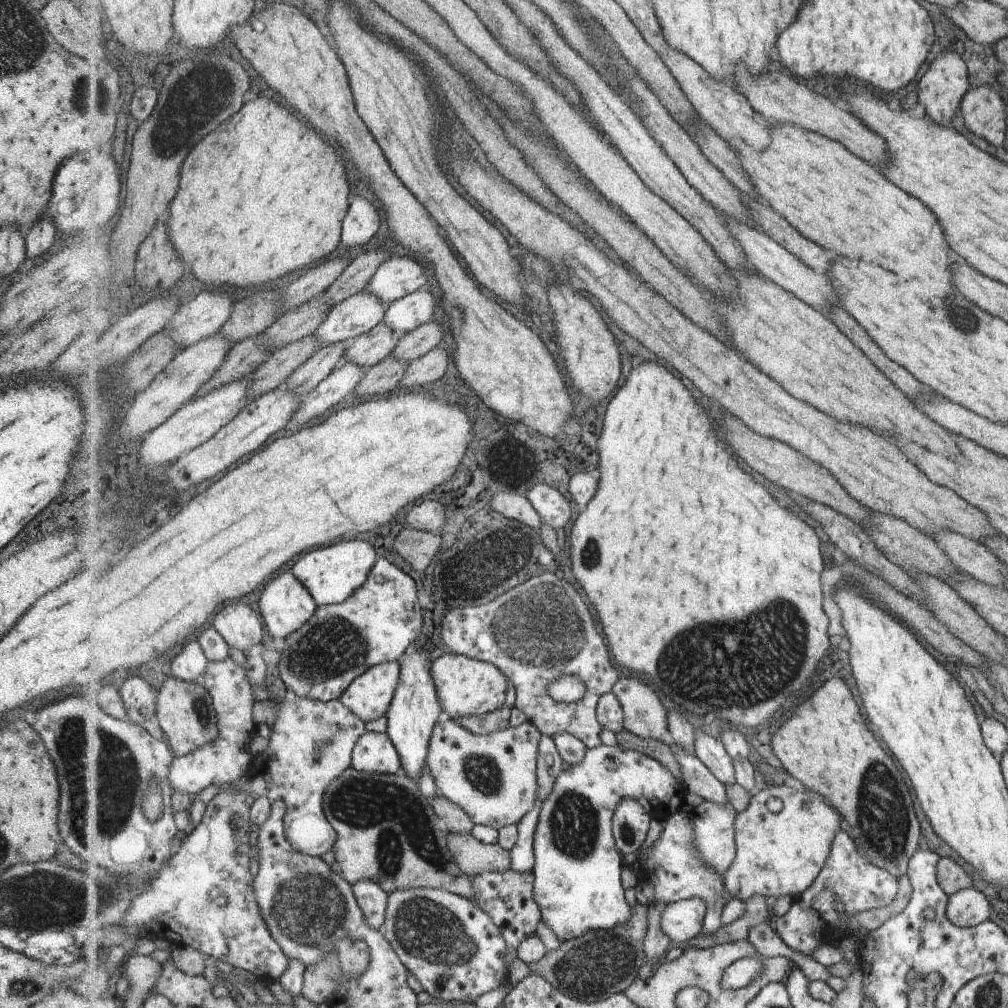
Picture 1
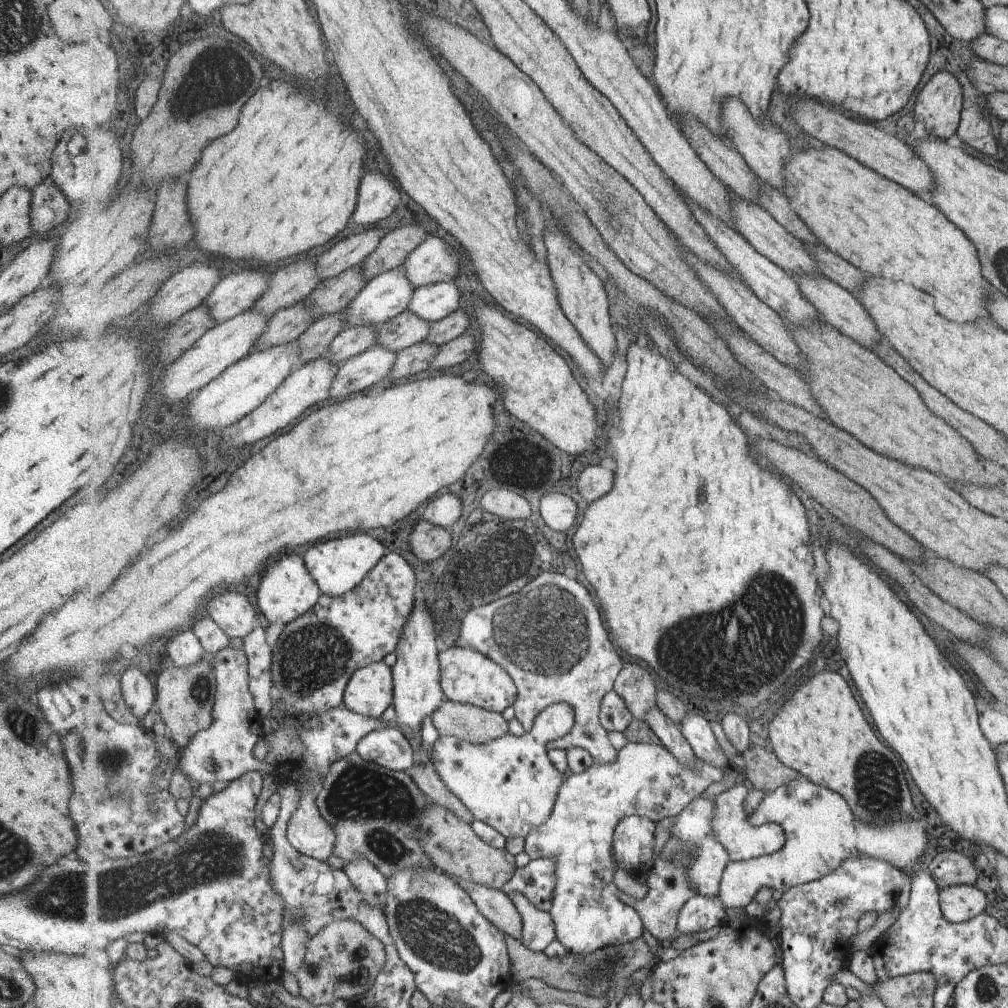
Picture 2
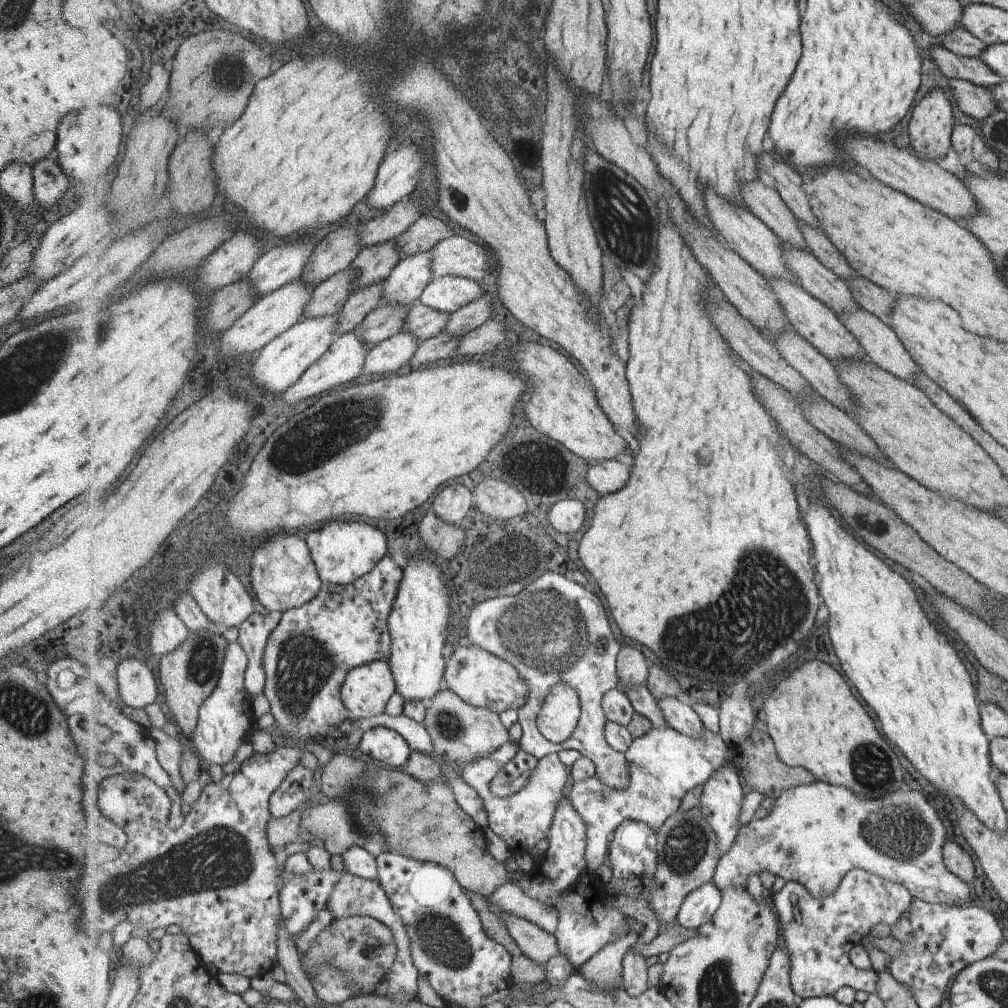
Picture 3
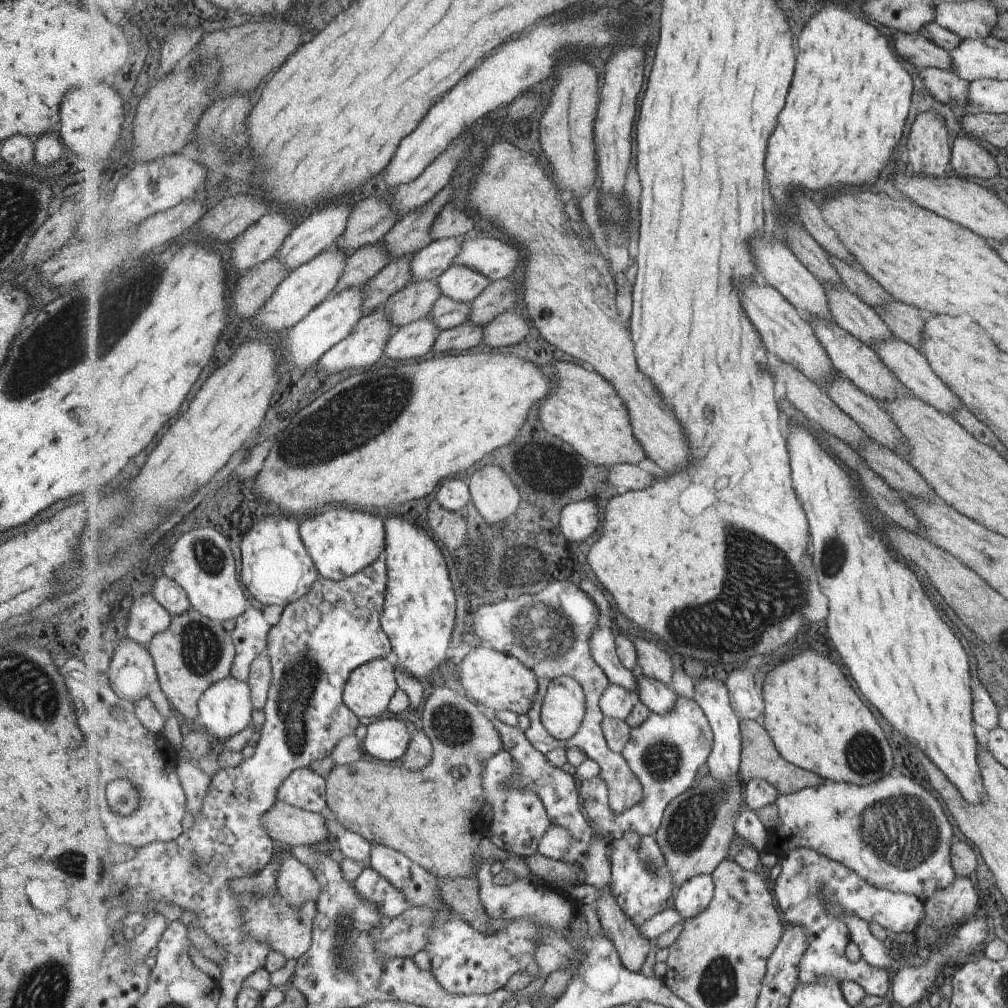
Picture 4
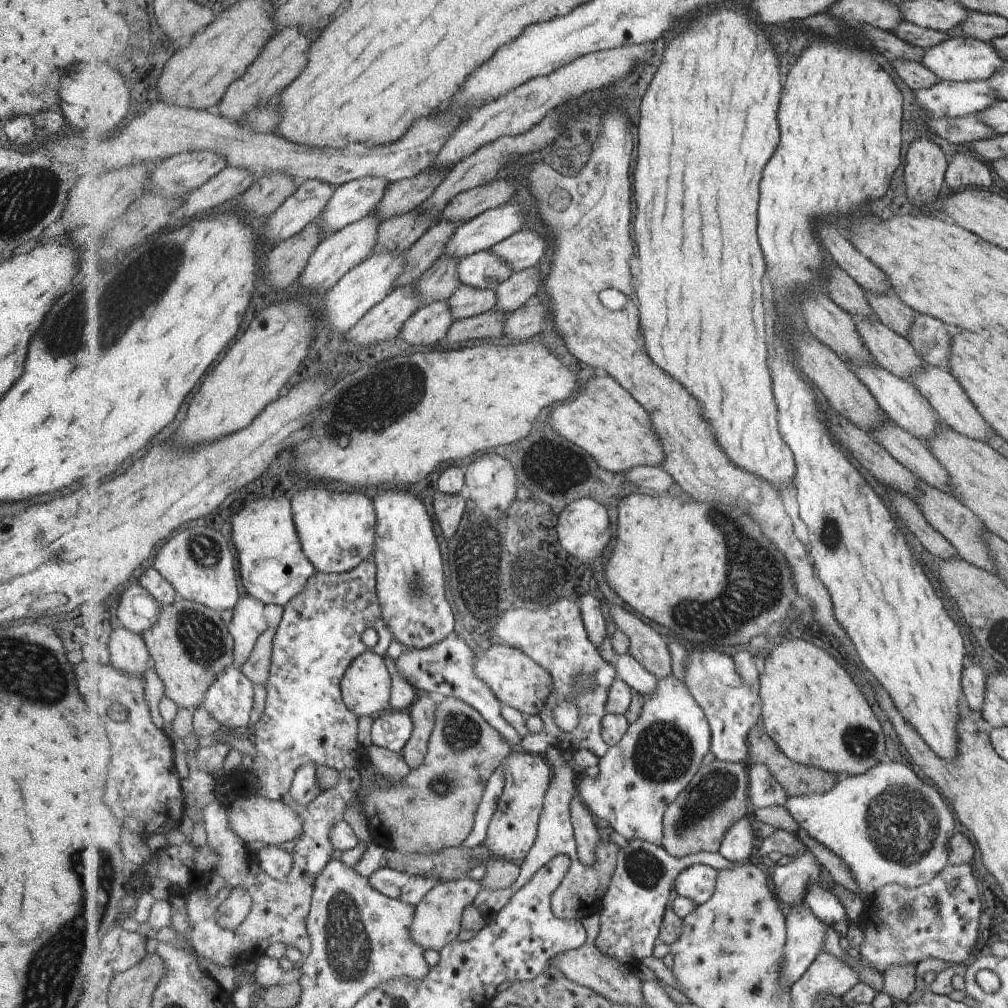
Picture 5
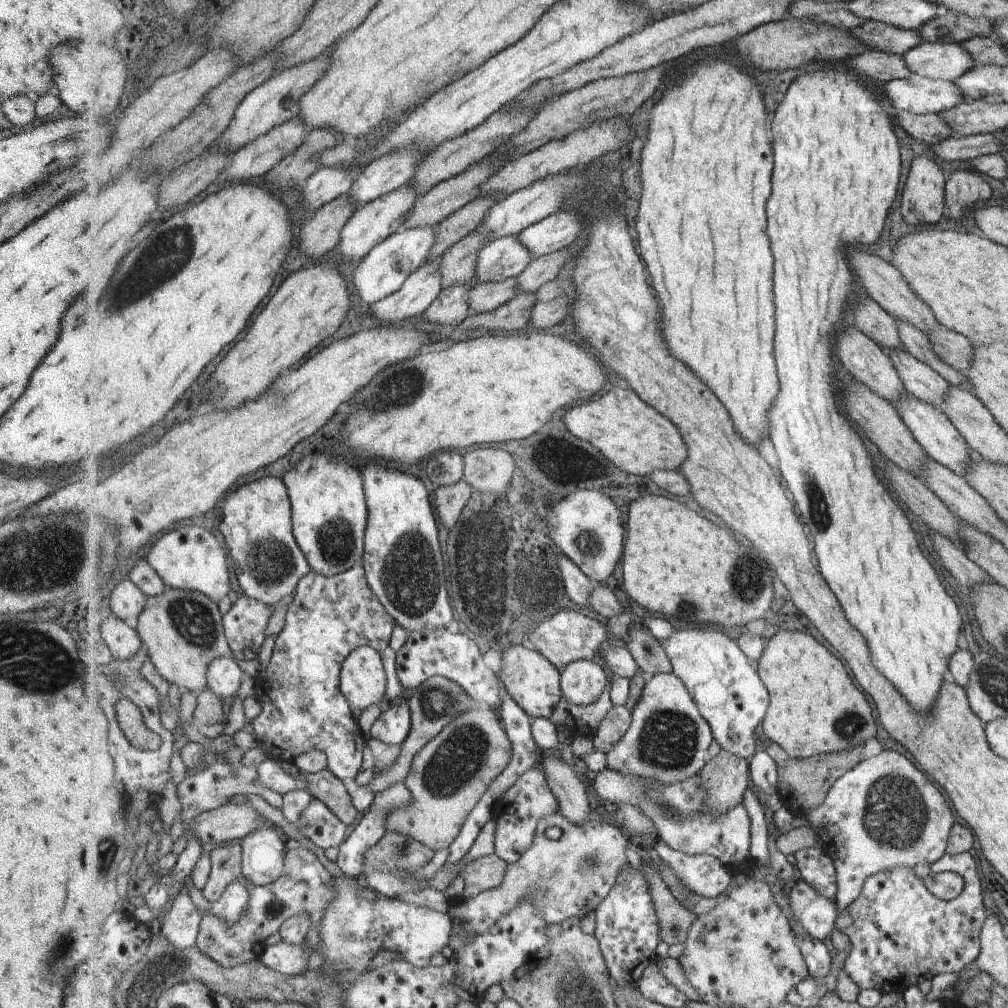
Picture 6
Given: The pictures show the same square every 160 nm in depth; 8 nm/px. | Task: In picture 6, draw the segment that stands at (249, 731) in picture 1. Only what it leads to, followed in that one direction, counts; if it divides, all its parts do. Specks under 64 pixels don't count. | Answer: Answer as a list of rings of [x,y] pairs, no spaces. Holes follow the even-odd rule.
[[[219,657],[210,664],[208,675],[208,688],[213,690],[221,700],[237,697],[243,681],[243,670],[232,657]]]

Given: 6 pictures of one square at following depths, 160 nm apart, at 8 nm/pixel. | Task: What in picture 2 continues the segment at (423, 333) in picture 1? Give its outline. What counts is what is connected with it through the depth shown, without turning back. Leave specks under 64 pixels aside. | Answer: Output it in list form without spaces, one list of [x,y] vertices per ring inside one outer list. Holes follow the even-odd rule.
[[[457,309],[454,313],[434,323],[425,341],[439,346],[446,345],[469,332],[469,326],[471,326],[471,316],[467,314],[467,310]]]

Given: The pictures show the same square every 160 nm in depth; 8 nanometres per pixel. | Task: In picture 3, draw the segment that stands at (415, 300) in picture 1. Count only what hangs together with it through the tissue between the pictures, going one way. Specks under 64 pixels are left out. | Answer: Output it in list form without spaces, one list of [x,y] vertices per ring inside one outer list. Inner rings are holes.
[[[437,277],[423,291],[420,300],[423,304],[437,310],[454,313],[478,299],[484,294],[484,290],[485,287],[480,283],[467,277]]]

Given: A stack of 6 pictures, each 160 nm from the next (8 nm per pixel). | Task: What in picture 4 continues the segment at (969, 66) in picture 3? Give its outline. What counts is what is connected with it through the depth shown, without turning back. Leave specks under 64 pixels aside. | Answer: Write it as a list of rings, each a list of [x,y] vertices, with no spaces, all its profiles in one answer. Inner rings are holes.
[[[893,32],[896,53],[917,68],[937,67],[950,70],[948,52],[935,46],[921,33]]]

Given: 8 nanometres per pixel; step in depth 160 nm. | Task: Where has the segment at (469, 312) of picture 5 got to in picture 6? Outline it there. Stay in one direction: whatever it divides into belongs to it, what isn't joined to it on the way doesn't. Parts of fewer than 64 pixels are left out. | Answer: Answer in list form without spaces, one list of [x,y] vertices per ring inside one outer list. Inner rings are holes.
[[[517,277],[501,283],[483,283],[475,281],[470,297],[471,314],[481,314],[499,309],[511,298],[519,295]]]

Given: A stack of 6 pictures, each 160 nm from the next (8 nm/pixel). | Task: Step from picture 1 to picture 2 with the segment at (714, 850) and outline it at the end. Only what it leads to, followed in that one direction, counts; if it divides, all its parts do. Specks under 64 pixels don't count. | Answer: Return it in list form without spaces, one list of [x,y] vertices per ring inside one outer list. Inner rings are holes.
[[[739,784],[718,795],[716,800],[714,830],[718,839],[730,852],[730,858],[733,861],[744,861],[745,859],[775,854],[786,843],[785,829],[779,823],[765,823],[760,827],[753,826],[750,823],[749,814],[744,805],[749,794],[751,794],[751,791]]]

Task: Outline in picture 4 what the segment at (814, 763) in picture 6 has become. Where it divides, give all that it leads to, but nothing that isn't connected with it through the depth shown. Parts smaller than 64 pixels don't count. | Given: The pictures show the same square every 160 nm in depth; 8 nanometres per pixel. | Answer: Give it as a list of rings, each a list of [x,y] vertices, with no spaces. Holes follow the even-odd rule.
[[[743,719],[740,725],[742,726],[744,751],[739,775],[744,782],[753,779],[767,780],[777,788],[781,795],[787,792],[796,793],[804,788],[816,787],[828,782],[822,776],[785,760],[764,724],[759,724],[755,719]]]

